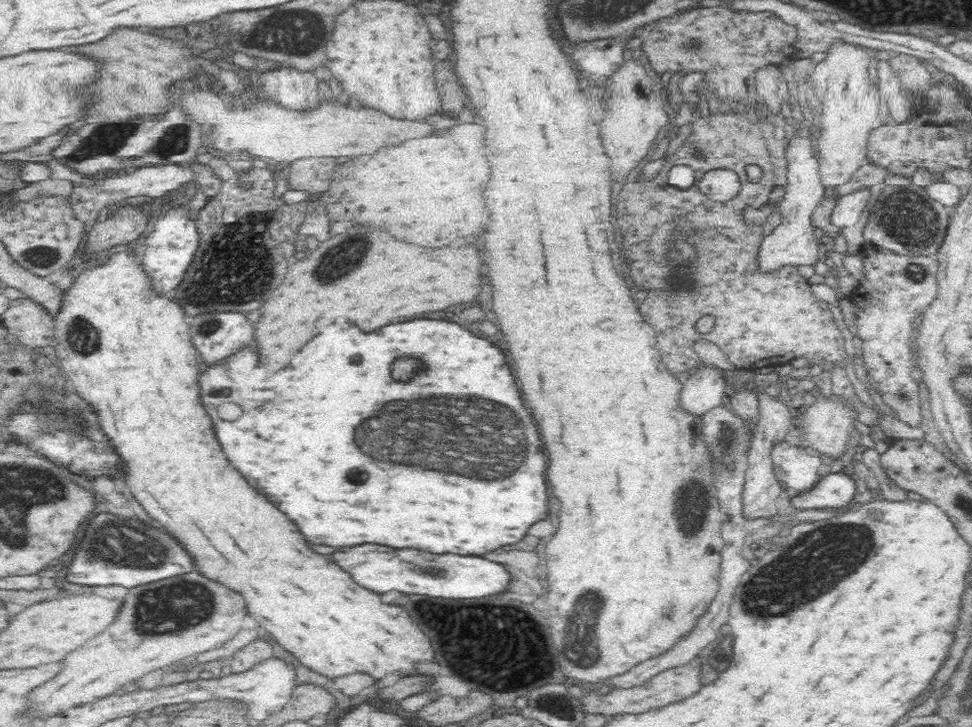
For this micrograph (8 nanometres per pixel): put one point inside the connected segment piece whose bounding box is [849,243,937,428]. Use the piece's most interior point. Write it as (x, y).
(894, 287)

